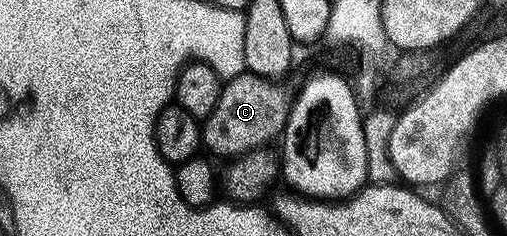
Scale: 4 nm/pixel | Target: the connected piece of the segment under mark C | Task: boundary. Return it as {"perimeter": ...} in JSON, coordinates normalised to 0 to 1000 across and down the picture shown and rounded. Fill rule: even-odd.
{"perimeter":[[[489,301],[475,305],[464,326],[446,331],[436,403],[428,419],[428,453],[396,530],[396,614],[402,636],[410,631],[424,665],[448,665],[462,674],[481,665],[501,631],[517,631],[533,619],[533,597],[552,576],[558,542],[566,534],[566,492],[574,483],[574,432],[578,424],[576,381],[566,381],[562,356],[548,339],[511,326]]]}

